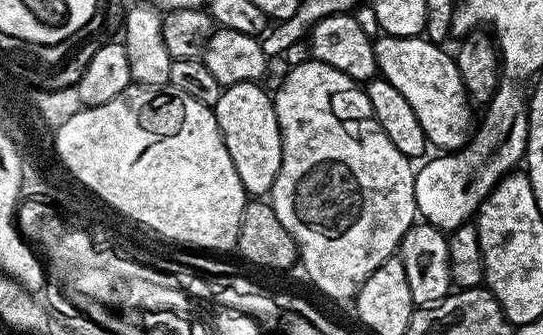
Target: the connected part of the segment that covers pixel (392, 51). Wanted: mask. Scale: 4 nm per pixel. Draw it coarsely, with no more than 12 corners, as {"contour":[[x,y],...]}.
{"contour":[[427,36],[374,41],[379,77],[433,147],[469,140],[455,57]]}

